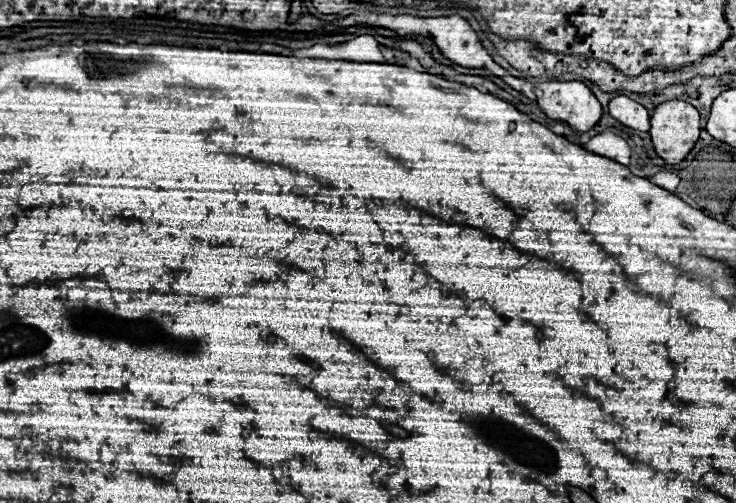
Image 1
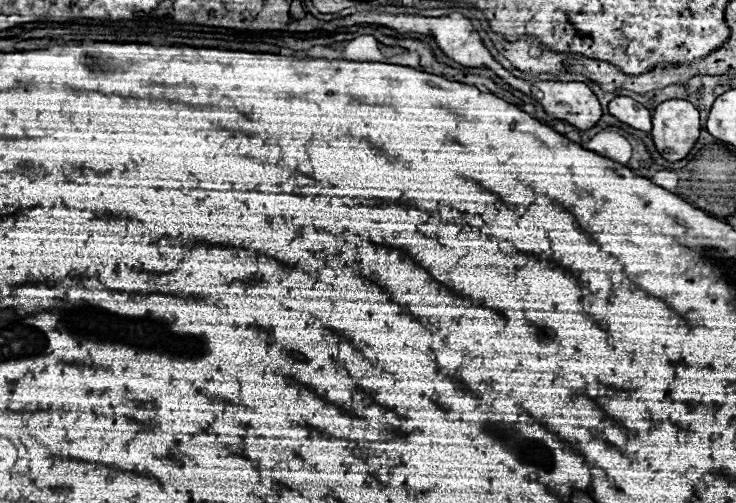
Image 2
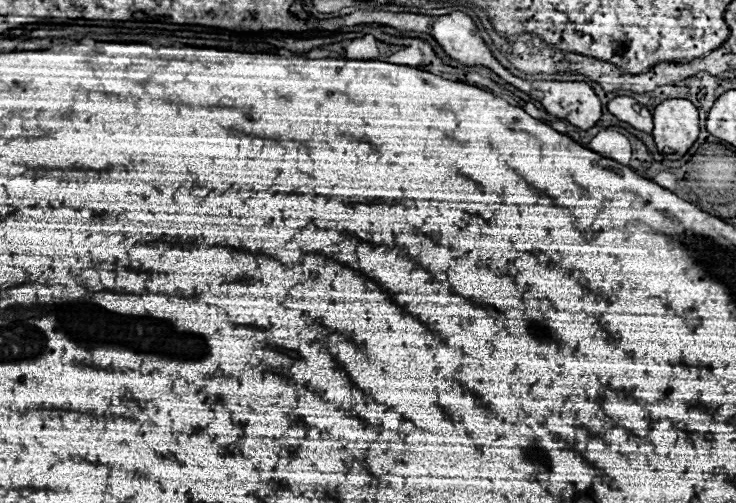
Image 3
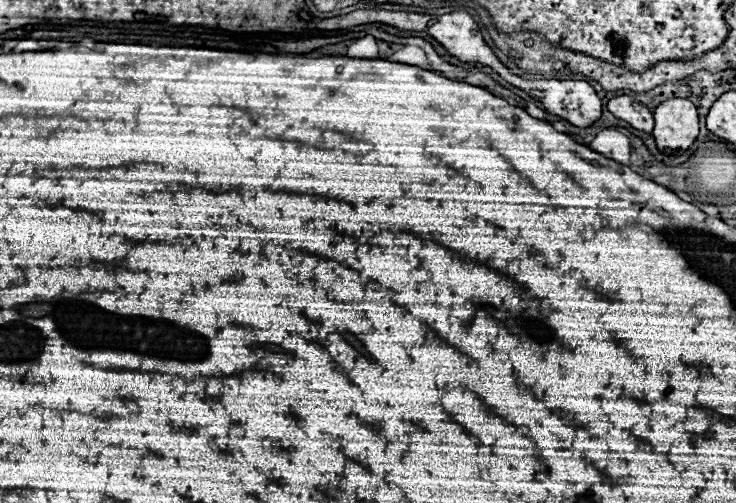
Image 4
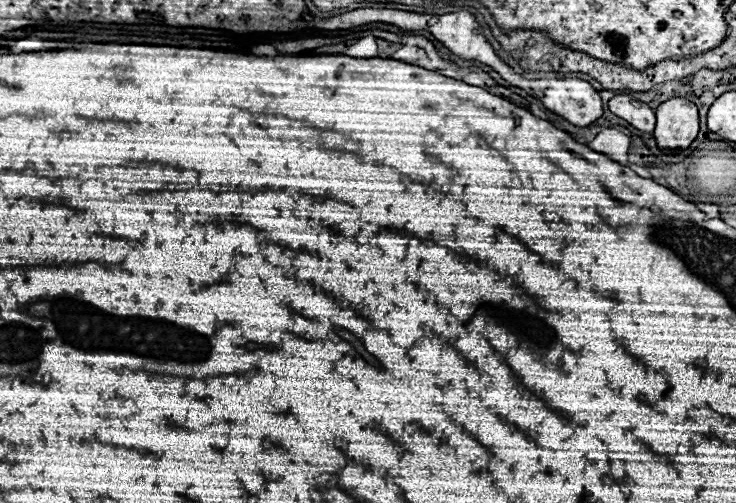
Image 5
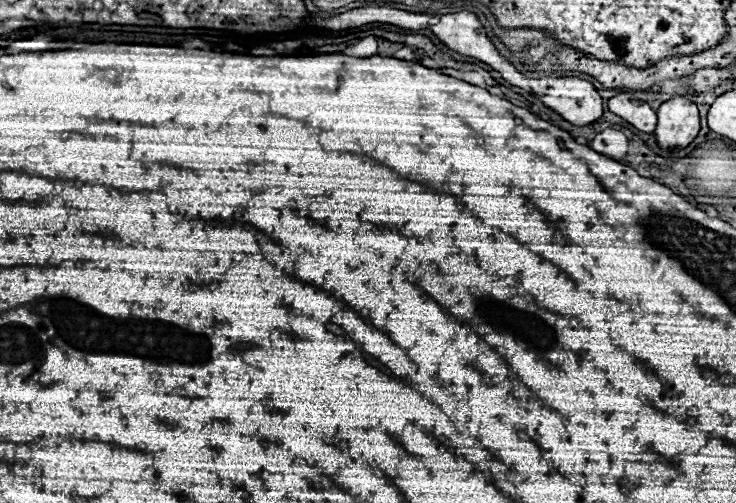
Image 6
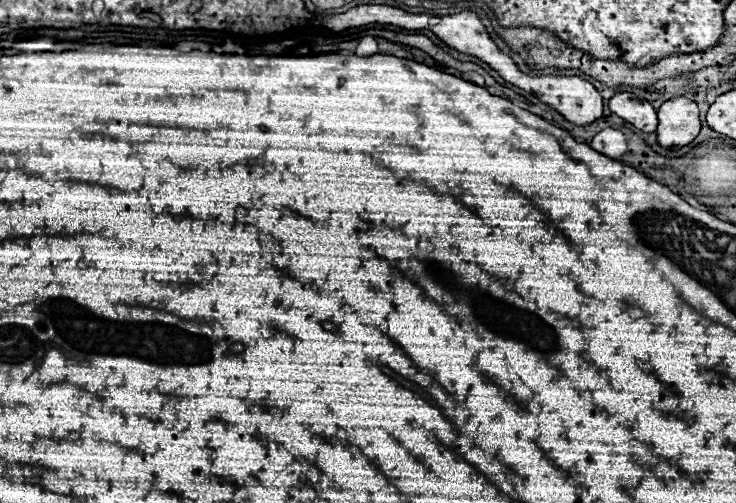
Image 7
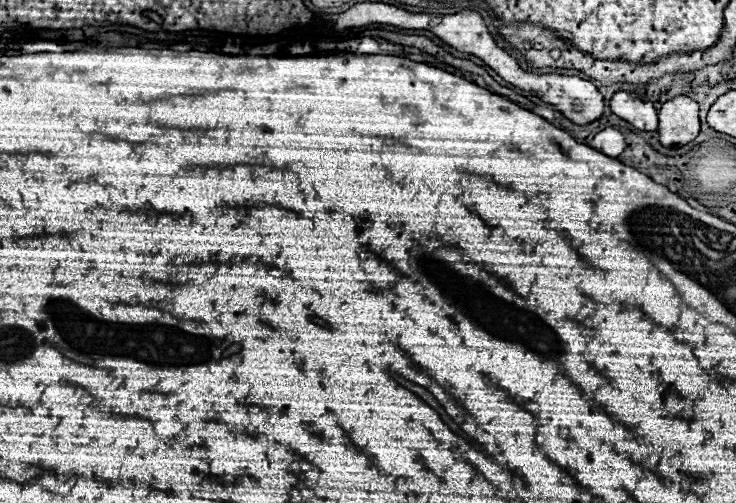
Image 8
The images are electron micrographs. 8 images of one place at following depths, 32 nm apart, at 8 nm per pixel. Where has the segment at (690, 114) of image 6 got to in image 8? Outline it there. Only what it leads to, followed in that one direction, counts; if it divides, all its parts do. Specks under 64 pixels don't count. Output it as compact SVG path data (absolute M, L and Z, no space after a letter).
M676 96L658 112L658 132L662 146L684 146L700 132L698 104L688 96Z

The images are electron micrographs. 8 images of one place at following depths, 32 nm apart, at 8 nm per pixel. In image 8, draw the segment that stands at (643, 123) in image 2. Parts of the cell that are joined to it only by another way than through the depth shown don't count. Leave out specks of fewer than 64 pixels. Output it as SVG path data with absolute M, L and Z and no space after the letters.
M616 92L610 98L610 110L618 118L630 122L638 130L652 132L658 128L656 108L652 106L650 100L634 94L634 92Z

